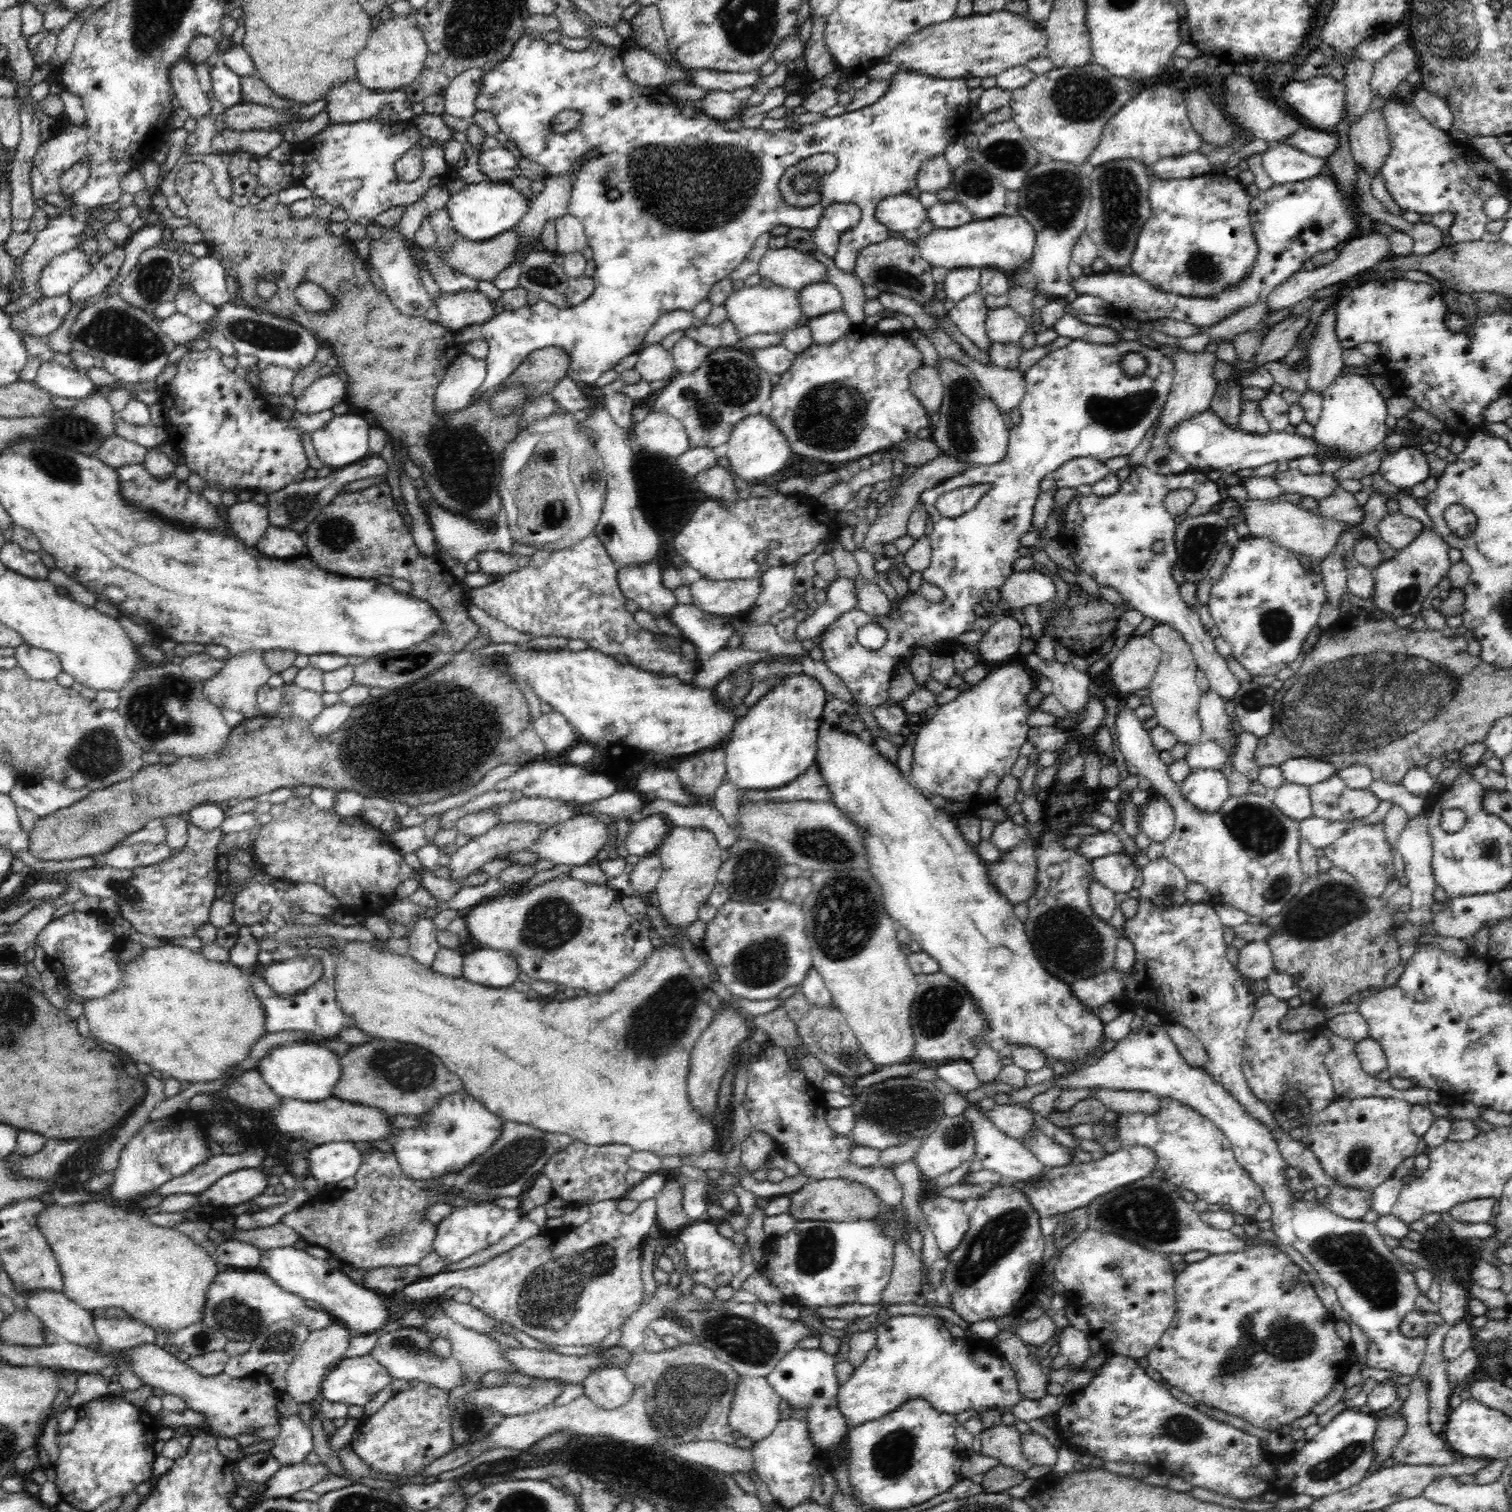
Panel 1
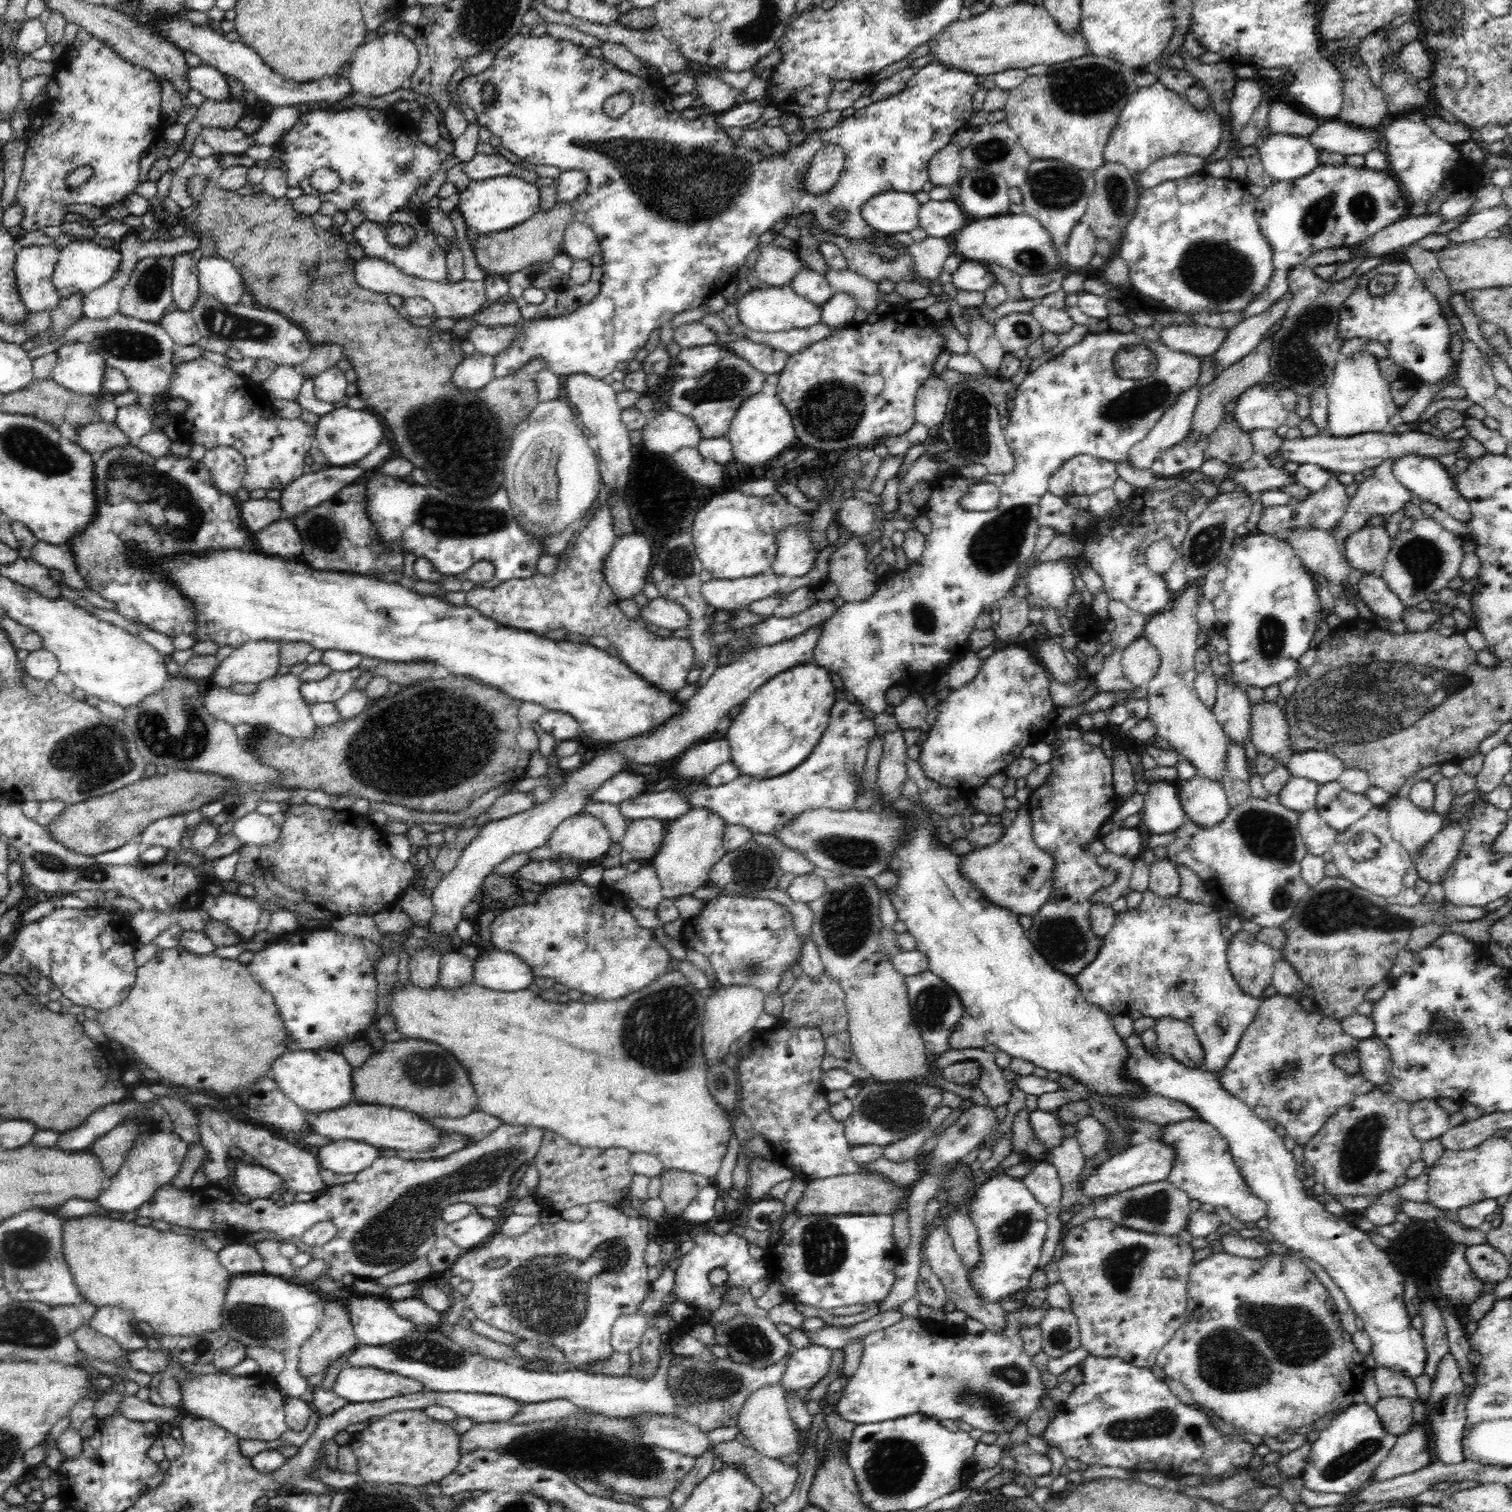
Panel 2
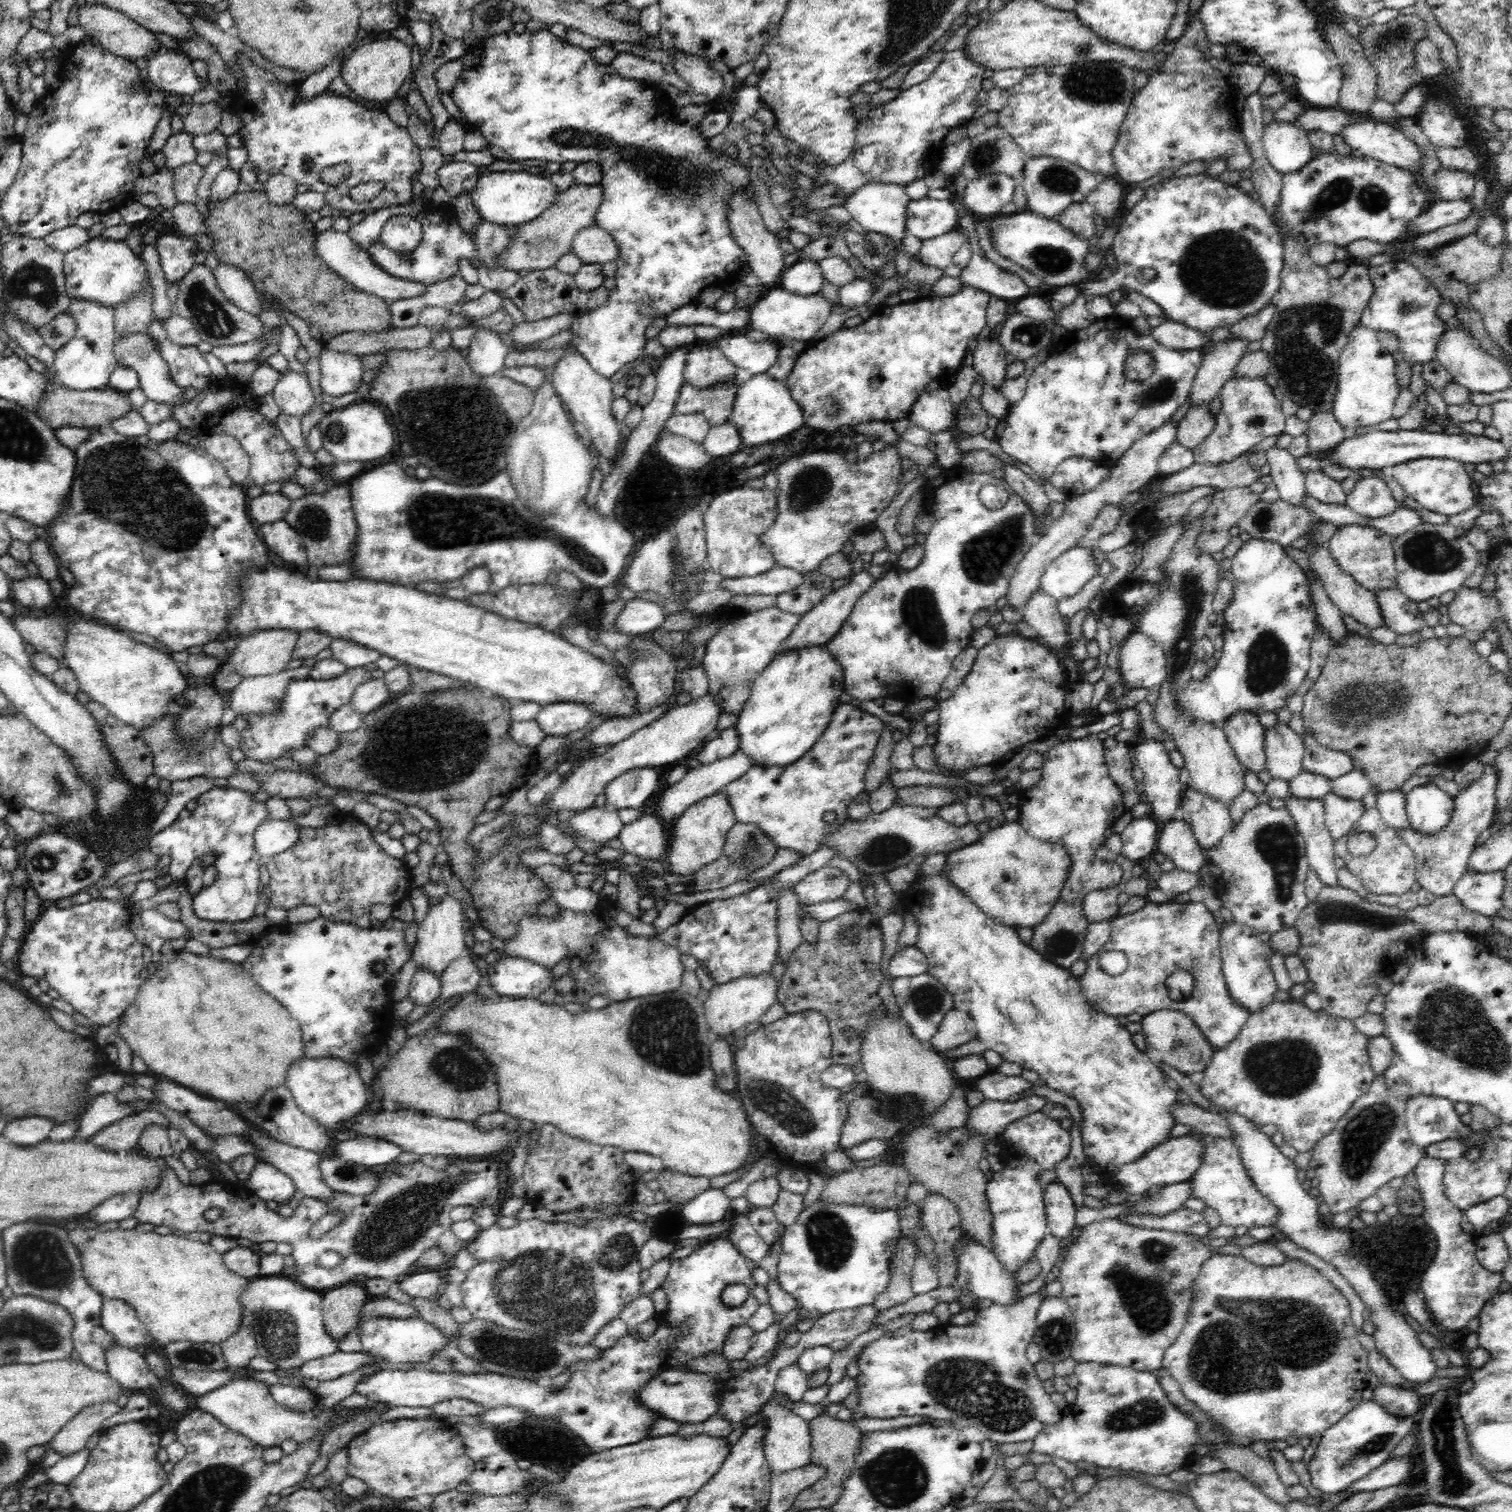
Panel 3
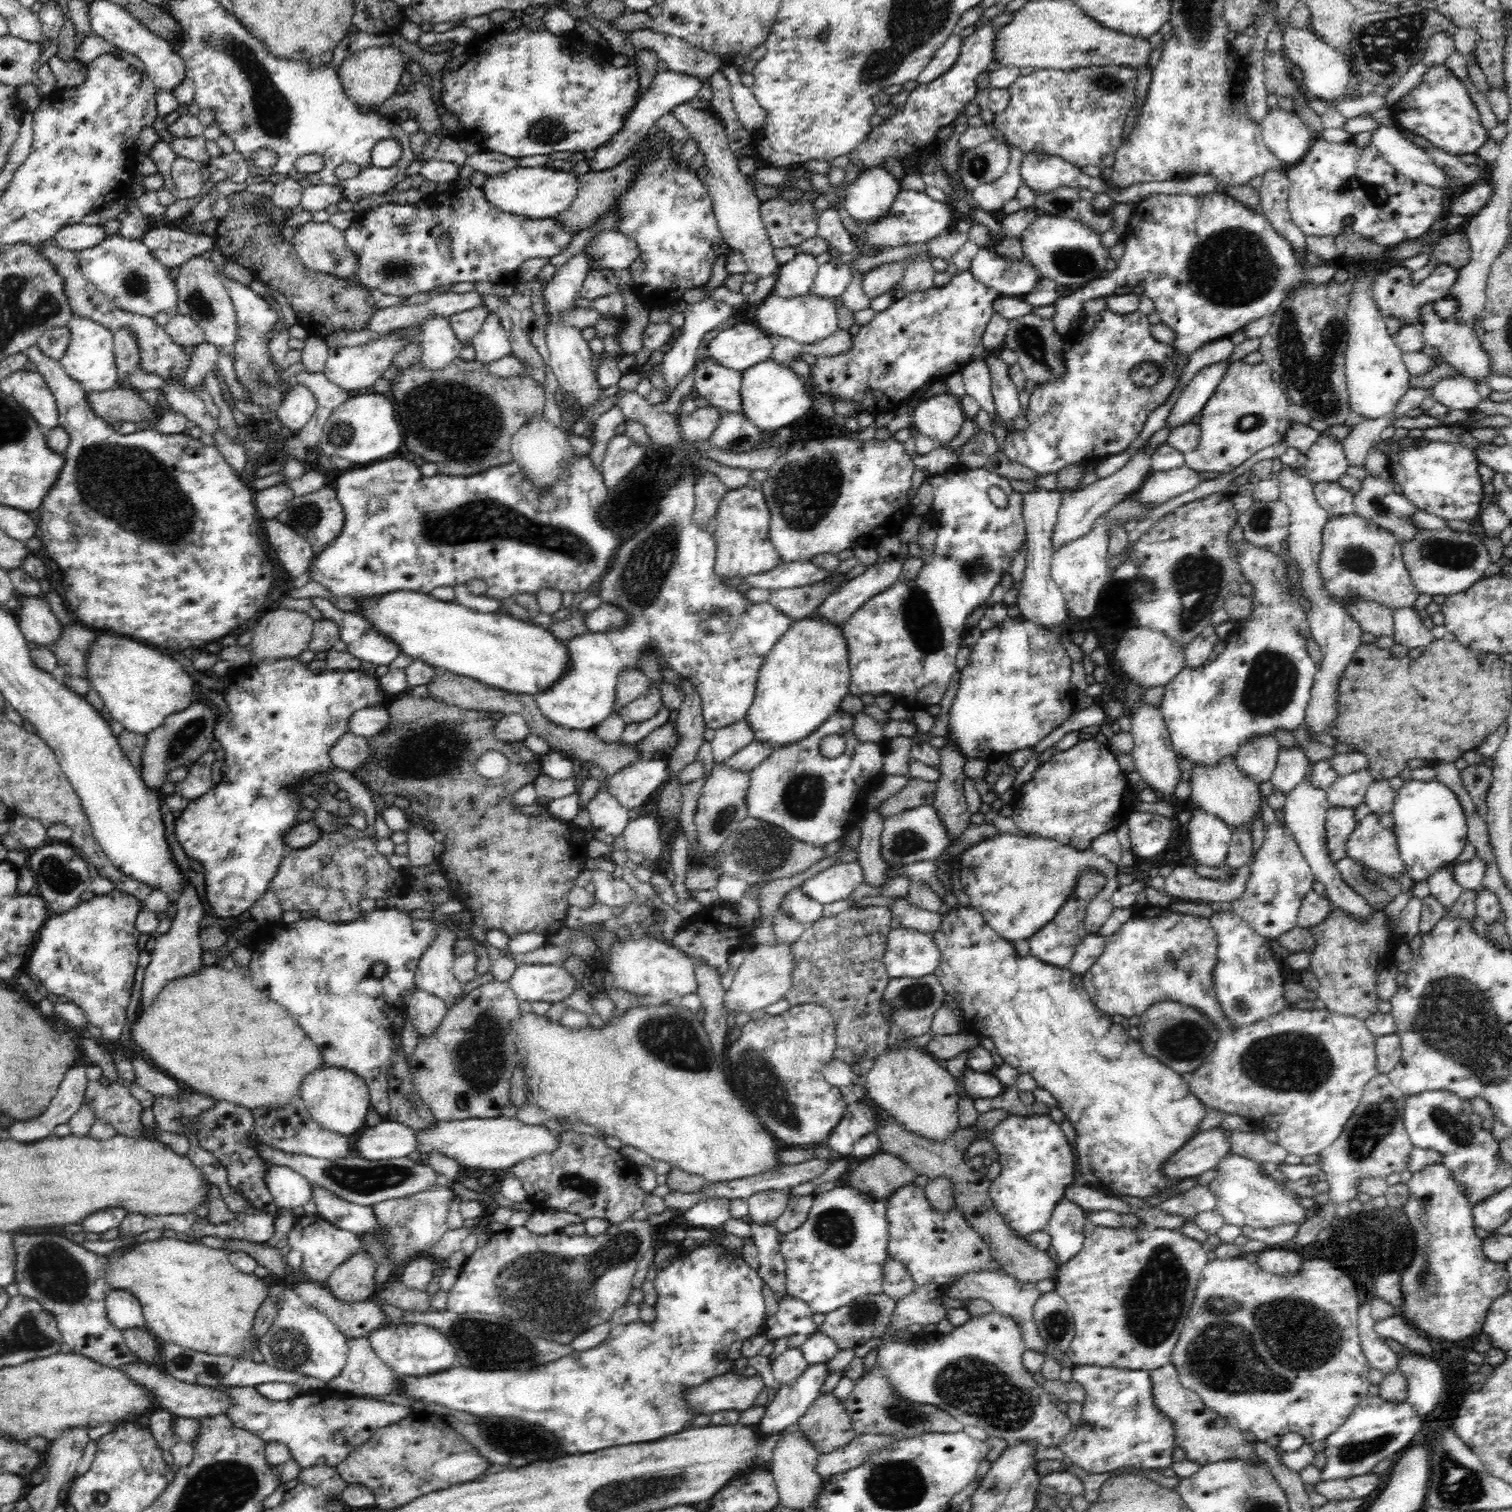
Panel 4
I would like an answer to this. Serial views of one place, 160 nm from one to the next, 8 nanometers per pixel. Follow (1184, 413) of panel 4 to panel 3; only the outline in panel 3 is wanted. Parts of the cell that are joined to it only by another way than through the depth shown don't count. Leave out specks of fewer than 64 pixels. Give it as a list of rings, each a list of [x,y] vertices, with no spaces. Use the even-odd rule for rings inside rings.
[[[1235,336],[1213,344],[1211,352],[1203,355],[1196,380],[1192,382],[1189,392],[1191,406],[1216,398],[1226,382],[1233,378],[1249,344],[1250,342]]]

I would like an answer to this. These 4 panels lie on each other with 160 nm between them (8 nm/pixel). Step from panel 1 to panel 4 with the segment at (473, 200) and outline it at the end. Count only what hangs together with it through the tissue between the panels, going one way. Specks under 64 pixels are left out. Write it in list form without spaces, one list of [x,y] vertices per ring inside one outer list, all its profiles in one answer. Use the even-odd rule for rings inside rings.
[[[516,167],[508,172],[488,175],[482,184],[484,197],[496,209],[531,219],[553,218],[566,210],[580,188],[579,178],[572,171],[559,171],[552,167]]]

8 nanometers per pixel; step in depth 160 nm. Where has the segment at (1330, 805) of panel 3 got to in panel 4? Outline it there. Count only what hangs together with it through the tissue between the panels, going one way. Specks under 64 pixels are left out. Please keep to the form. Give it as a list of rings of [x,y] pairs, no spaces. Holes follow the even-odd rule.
[[[1330,807],[1327,812],[1325,833],[1328,856],[1332,862],[1347,858],[1346,844],[1357,826],[1355,810],[1347,807]]]

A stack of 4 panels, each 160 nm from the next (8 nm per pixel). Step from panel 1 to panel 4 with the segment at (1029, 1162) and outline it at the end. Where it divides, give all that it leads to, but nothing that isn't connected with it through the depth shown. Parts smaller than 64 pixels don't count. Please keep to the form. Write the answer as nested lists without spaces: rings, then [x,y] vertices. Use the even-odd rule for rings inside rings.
[[[1066,1198],[1056,1202],[1052,1216],[1046,1226],[1051,1238],[1051,1248],[1056,1250],[1060,1263],[1076,1257],[1084,1244],[1084,1221],[1087,1217],[1084,1209]]]

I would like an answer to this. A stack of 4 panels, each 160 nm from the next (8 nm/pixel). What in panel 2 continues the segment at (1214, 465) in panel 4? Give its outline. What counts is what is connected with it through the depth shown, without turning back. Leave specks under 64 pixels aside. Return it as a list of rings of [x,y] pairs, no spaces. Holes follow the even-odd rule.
[[[1267,382],[1239,394],[1231,413],[1231,418],[1239,422],[1242,431],[1248,434],[1257,429],[1276,431],[1286,424],[1289,415],[1279,399],[1278,390]]]

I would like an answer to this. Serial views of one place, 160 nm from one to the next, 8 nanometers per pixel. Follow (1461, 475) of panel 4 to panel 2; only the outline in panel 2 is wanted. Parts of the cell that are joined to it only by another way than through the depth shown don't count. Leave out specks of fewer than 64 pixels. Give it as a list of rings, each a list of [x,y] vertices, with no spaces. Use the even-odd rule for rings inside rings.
[[[1406,454],[1402,458],[1393,461],[1392,474],[1396,480],[1408,489],[1413,496],[1417,496],[1423,502],[1431,502],[1447,512],[1452,518],[1462,522],[1470,520],[1471,508],[1464,495],[1458,493],[1454,479],[1448,473],[1448,469],[1438,459],[1420,456],[1419,454]]]

